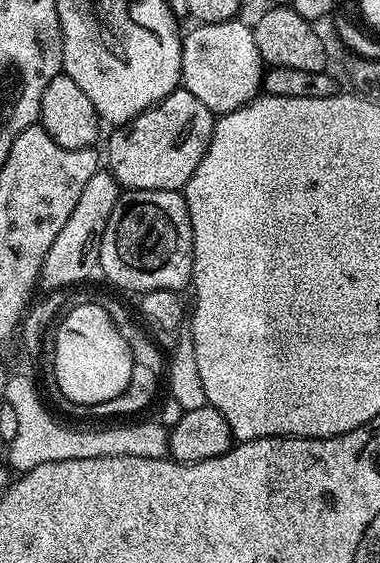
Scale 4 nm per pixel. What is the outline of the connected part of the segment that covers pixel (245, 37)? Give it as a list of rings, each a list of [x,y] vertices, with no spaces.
[[[234,18],[229,21],[222,21],[221,24],[203,24],[198,23],[182,37],[182,76],[180,83],[182,87],[193,93],[197,100],[209,108],[212,114],[228,114],[243,106],[252,99],[258,97],[262,89],[263,72],[265,63],[260,56],[256,46],[254,29]]]

